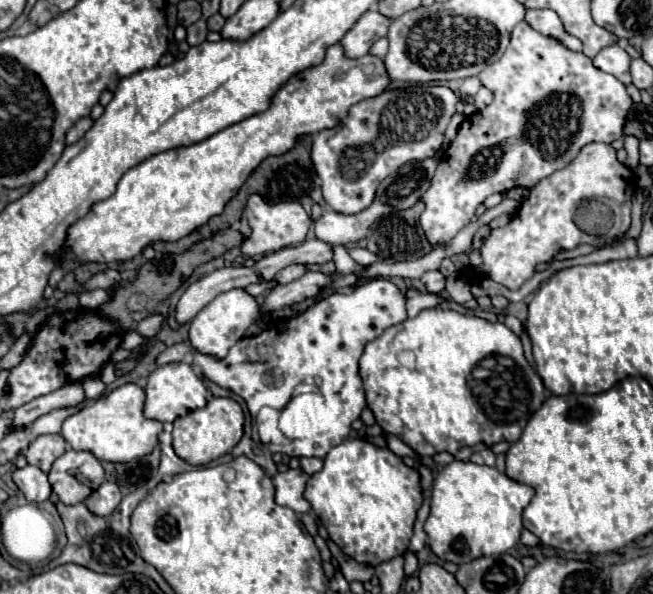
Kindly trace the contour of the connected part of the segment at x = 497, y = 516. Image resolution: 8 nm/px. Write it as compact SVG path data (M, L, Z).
M473 462L447 464L433 482L431 514L425 522L431 550L447 562L465 564L483 556L499 556L519 542L521 514L531 502L533 488L511 480L497 468Z

